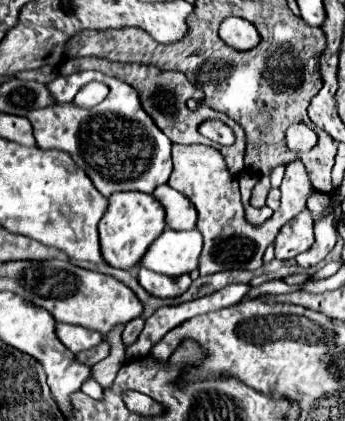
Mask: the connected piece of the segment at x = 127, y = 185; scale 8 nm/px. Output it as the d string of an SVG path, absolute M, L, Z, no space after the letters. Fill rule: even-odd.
M77 72L57 76L47 84L47 90L51 92L55 104L51 104L51 108L37 108L27 114L39 148L67 152L75 164L85 170L103 196L123 190L151 194L157 186L167 184L171 174L171 140L141 108L139 94L133 86L103 72ZM91 80L107 84L109 94L93 108L77 108L73 104L73 96Z

